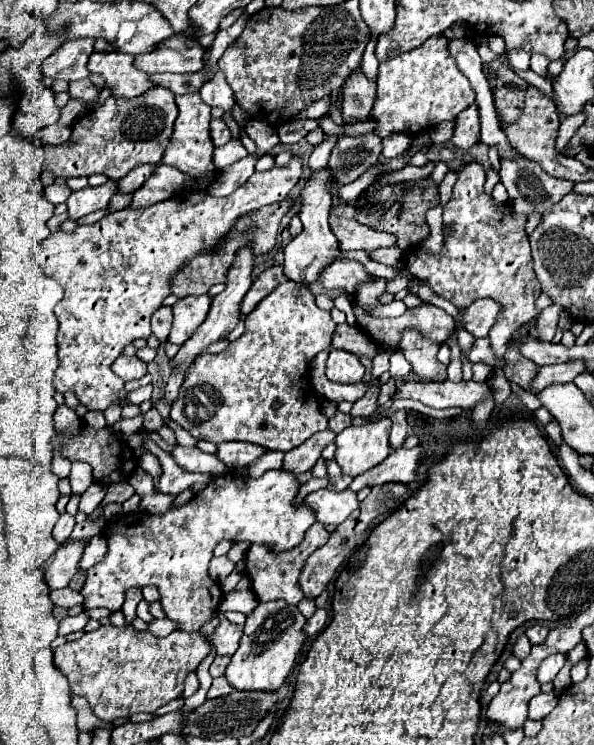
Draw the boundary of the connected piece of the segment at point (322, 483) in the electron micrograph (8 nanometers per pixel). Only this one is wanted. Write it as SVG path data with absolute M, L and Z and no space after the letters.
M312 477L309 481L303 484L300 487L300 492L298 492L298 496L296 497L295 504L300 504L310 492L326 488L328 484L328 477L325 478L316 478Z

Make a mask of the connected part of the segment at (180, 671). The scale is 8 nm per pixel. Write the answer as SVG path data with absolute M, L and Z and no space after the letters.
M108 624L56 648L54 664L68 678L70 692L84 696L100 720L112 722L138 712L156 712L170 700L182 696L186 676L194 672L208 654L210 644L200 632L174 630L158 638L134 626L116 628Z

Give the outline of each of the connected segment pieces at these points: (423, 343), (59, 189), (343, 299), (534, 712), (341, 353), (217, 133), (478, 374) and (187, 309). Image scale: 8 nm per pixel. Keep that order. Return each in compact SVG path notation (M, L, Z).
M404 332L402 352L422 382L444 382L448 378L446 364L436 358L438 348L438 344L430 344L430 340L418 336L418 332Z
M54 184L54 186L48 186L44 194L46 194L48 202L52 202L52 204L62 204L64 198L68 198L70 192L72 192L72 190L68 190L66 186L58 186L58 184Z
M342 294L335 298L334 306L339 310L342 310L346 314L346 323L350 324L350 326L354 326L355 324L355 316L352 310L352 306L348 300L348 294Z
M540 692L528 704L528 718L544 720L544 716L548 716L550 710L556 706L556 700L558 700L558 692L548 692L548 694Z
M330 350L328 362L326 362L328 380L338 384L354 384L364 378L364 372L366 368L358 356L346 350Z
M212 120L212 124L210 124L210 132L212 132L212 142L214 142L216 148L224 146L224 144L230 142L230 138L232 138L228 126L226 126L222 120Z
M476 362L474 366L472 366L472 370L474 370L474 380L480 380L480 382L486 382L488 380L488 376L492 374L492 366L488 366L488 364L484 364L484 362Z
M202 294L202 296L188 296L178 300L172 310L174 310L174 326L172 332L168 336L170 342L174 344L182 344L190 338L190 334L196 332L196 328L204 322L206 312L210 308L210 296Z

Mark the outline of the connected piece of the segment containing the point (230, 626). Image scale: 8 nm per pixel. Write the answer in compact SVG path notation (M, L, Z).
M220 616L220 624L212 634L212 644L216 648L216 654L232 656L238 650L240 636L242 636L242 626L230 622L226 616Z

